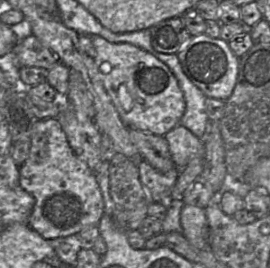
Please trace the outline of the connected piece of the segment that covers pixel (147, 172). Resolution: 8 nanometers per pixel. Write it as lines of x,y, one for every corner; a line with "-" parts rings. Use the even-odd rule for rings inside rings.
141,160
137,164
139,179
154,203
167,203
181,169
174,168
166,173
154,169
148,162

